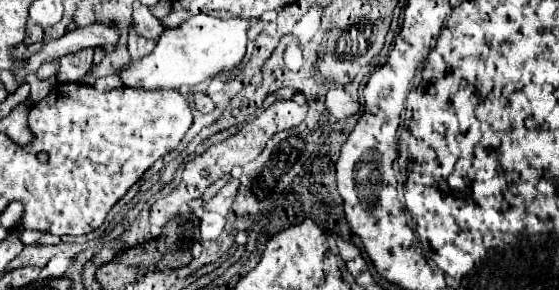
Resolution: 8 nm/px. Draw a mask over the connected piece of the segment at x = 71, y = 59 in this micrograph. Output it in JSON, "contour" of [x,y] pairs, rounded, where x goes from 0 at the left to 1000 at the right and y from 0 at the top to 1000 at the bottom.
{"contour":[[[148,166],[134,186],[120,186],[120,200],[106,207],[106,248],[102,248],[102,276],[106,283],[138,283],[145,276],[166,228],[166,166]]]}

